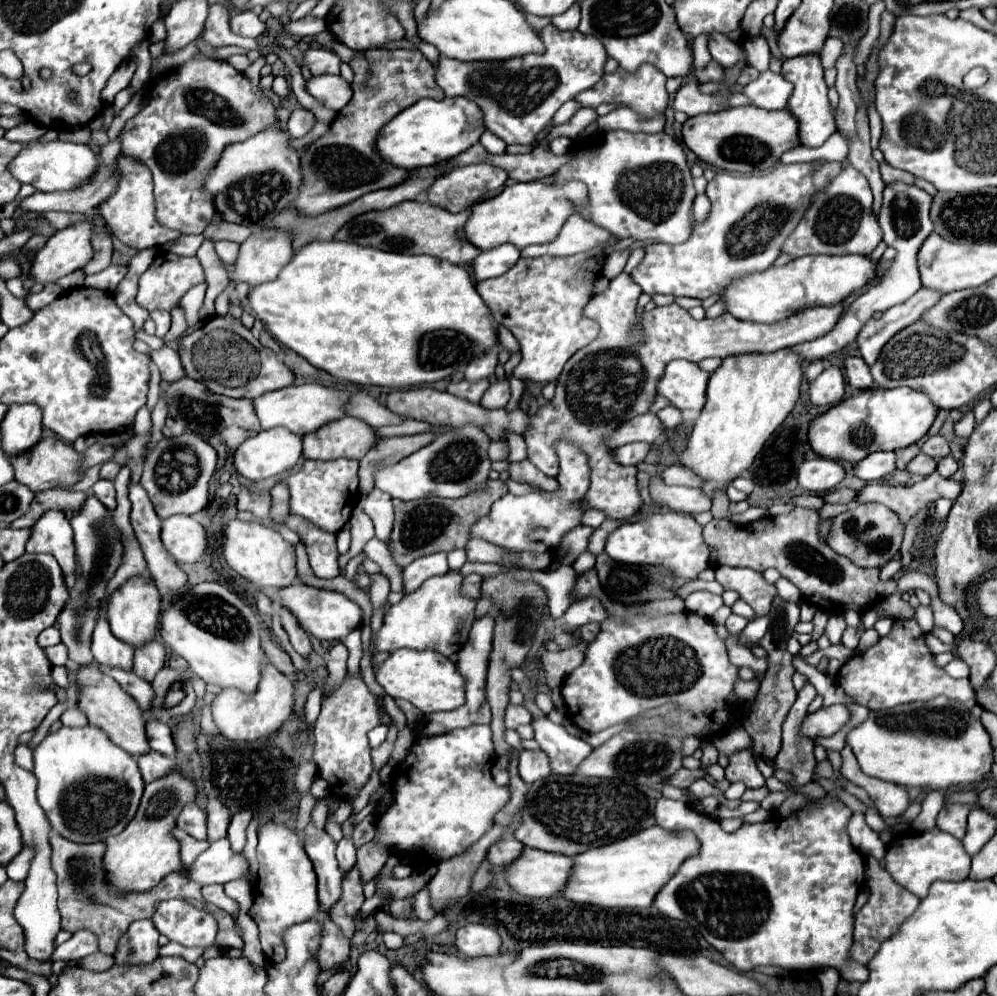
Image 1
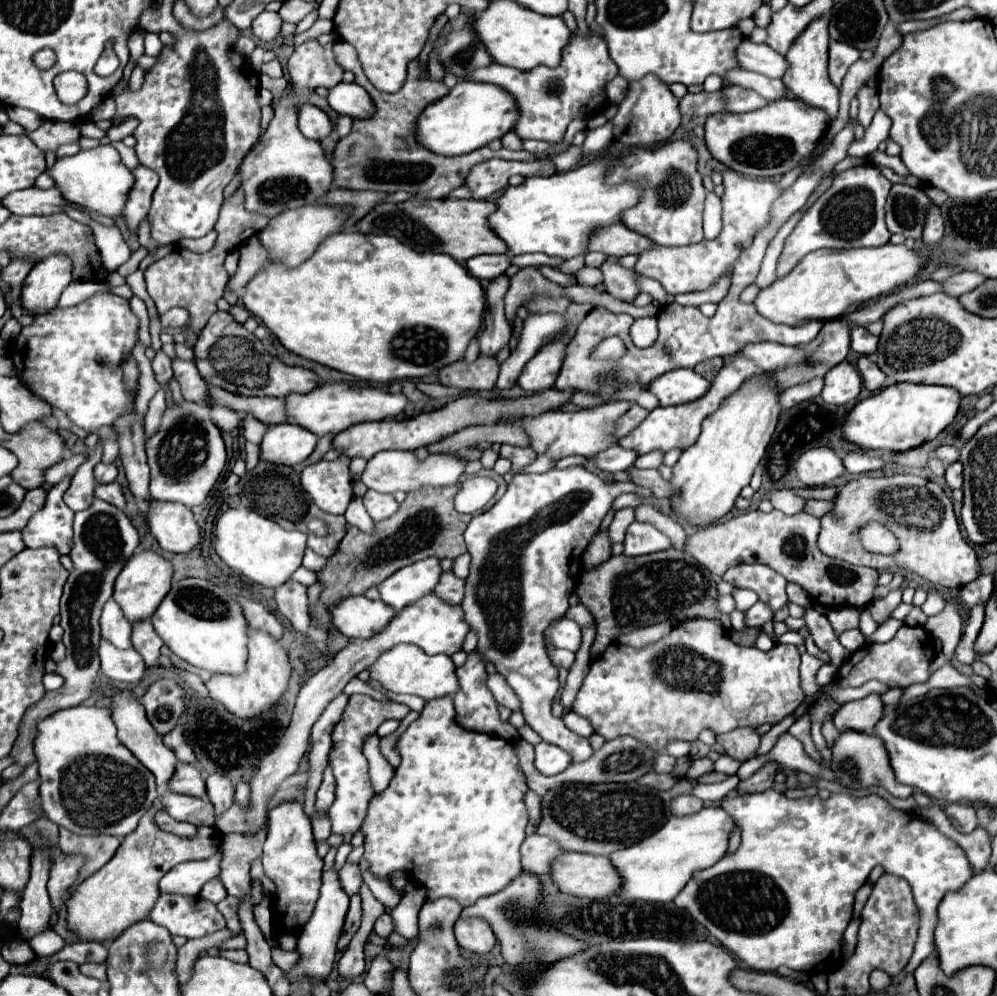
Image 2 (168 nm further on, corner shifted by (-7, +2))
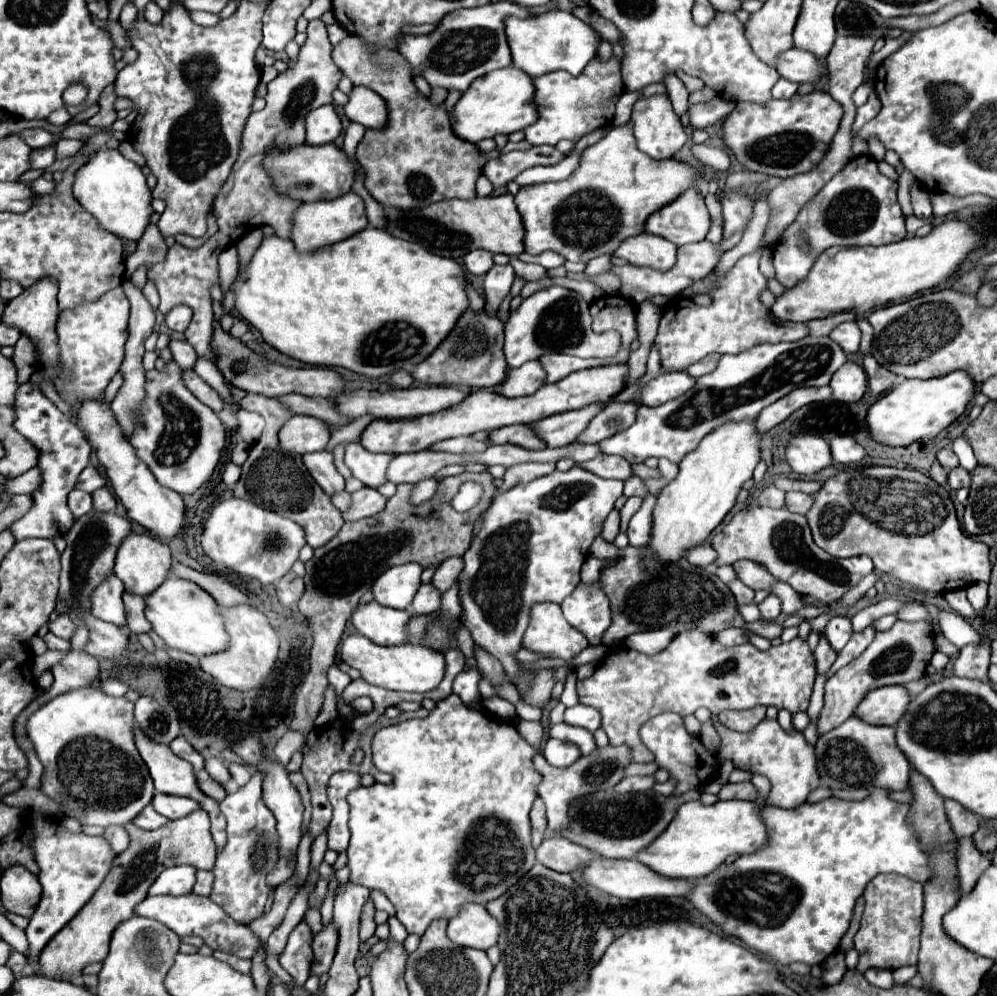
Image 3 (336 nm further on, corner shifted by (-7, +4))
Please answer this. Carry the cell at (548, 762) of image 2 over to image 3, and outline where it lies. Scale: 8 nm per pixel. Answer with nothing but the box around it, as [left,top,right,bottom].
[543,738,581,766]

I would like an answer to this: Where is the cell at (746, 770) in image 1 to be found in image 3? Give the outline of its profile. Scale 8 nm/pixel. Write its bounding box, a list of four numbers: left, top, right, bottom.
[719,706,765,732]

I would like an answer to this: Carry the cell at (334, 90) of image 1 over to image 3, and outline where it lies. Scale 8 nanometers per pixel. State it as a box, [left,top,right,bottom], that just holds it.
[345,86,387,130]

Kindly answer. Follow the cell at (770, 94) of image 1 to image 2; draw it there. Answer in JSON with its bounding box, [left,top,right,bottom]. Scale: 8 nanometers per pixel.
[723,86,769,112]

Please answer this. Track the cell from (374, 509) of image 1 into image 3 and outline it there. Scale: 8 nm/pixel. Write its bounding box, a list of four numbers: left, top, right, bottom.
[343,488,387,522]

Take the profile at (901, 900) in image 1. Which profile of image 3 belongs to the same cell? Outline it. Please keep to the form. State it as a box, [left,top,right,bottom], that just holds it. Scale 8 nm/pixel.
[855,874,923,972]

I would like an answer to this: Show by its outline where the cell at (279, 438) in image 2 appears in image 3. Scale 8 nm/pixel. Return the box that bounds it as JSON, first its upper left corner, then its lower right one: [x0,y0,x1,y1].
[279,414,331,454]

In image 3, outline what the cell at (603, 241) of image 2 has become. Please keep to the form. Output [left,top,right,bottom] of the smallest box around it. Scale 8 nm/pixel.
[615,232,677,272]

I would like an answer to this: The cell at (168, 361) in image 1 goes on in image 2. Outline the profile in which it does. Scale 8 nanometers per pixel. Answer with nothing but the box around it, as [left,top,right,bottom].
[173,358,207,402]

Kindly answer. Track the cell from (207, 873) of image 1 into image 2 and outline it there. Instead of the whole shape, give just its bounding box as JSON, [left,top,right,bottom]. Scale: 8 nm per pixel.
[159,850,221,896]

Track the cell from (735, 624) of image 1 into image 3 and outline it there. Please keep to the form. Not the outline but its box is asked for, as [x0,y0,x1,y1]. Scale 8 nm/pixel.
[759,594,781,620]

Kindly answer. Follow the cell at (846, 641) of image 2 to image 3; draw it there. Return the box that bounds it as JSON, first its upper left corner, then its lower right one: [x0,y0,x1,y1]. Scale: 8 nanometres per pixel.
[825,616,853,652]

